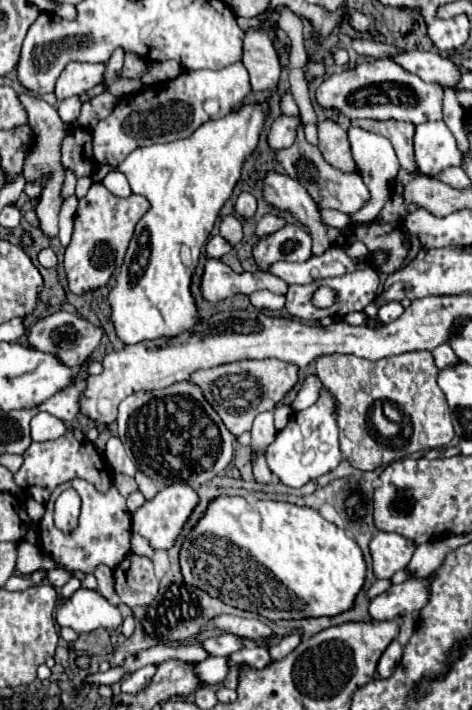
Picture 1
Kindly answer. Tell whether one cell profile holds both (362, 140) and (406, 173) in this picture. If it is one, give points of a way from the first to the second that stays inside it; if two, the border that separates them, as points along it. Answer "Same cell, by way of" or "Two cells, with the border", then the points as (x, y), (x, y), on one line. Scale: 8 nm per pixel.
Two cells, with the border (351, 126), (365, 129), (370, 131), (370, 133), (377, 133), (390, 141), (400, 164), (400, 170), (396, 177), (395, 192)

